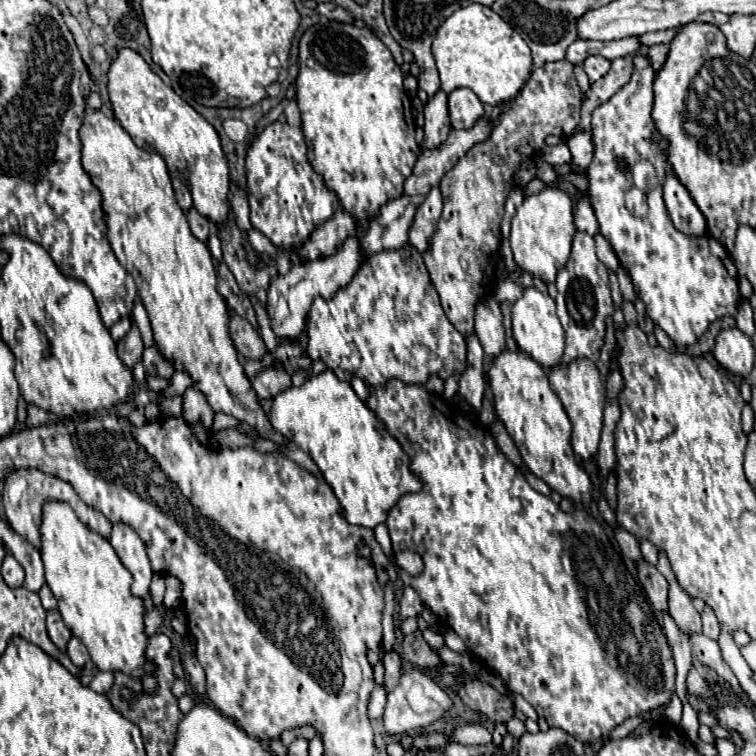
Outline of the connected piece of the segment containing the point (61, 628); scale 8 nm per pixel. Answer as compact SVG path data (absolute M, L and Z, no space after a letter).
M57 608L47 612L47 632L49 632L53 644L55 644L59 650L65 650L67 640L71 638L71 632L69 632L69 628L65 626L65 622L63 622L63 618L61 618L61 614L59 614Z

